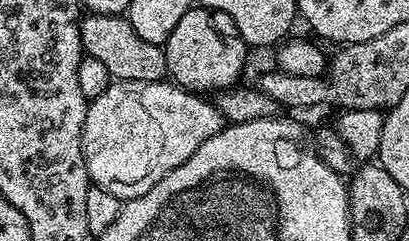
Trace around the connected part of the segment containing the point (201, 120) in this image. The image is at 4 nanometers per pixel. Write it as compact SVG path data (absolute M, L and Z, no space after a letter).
M114 80L100 94L100 98L89 101L84 130L82 131L82 153L86 159L86 169L90 183L108 194L116 194L120 201L131 200L140 194L148 194L160 178L164 178L176 166L188 162L208 138L212 138L224 127L220 110L205 95L187 92L173 82L157 80L156 82L132 82L131 80Z

